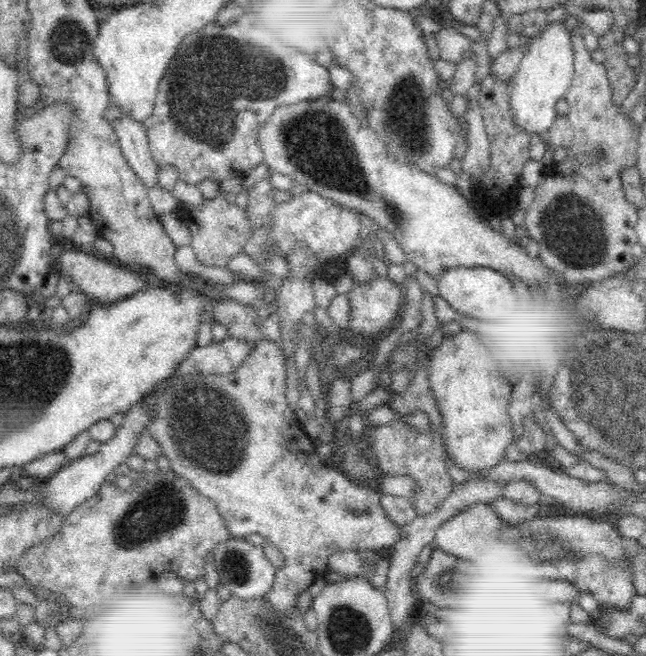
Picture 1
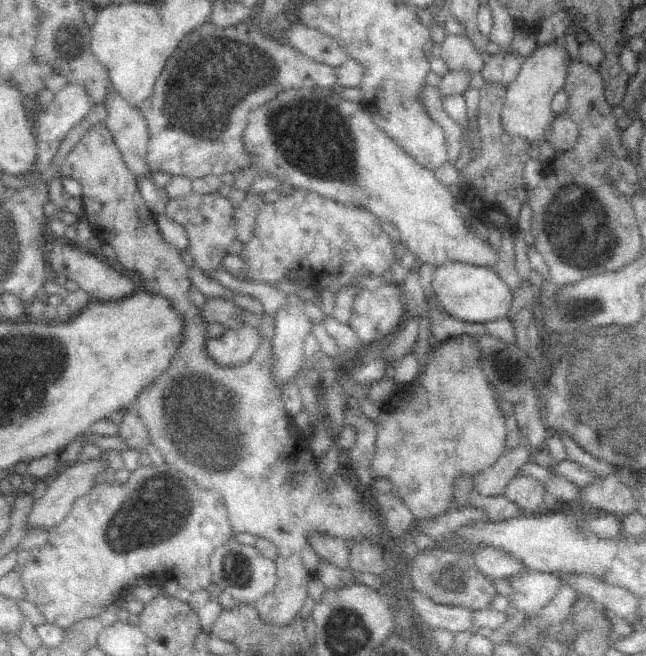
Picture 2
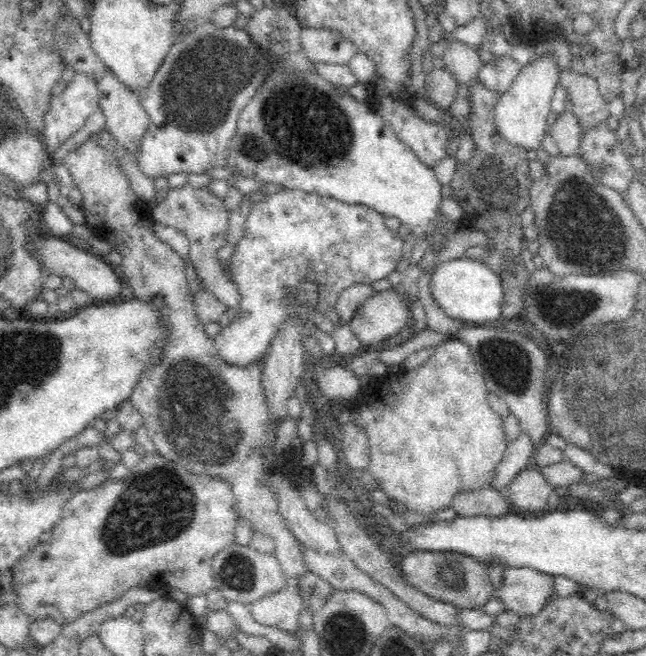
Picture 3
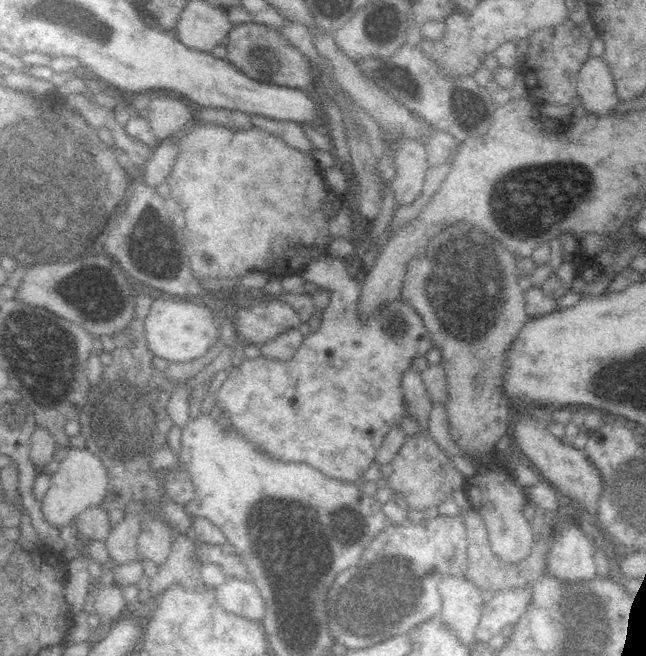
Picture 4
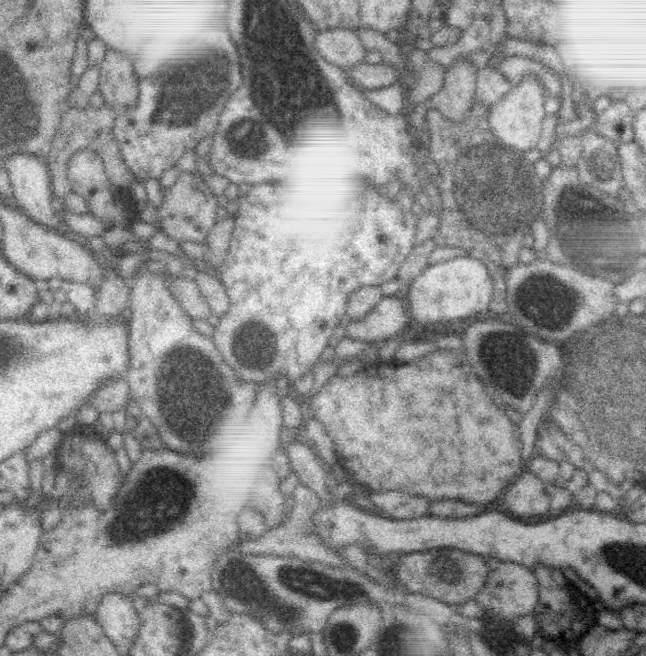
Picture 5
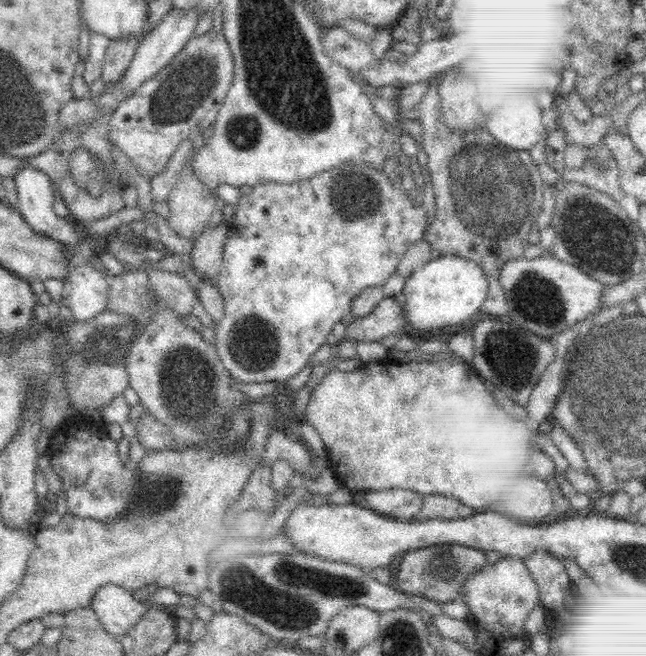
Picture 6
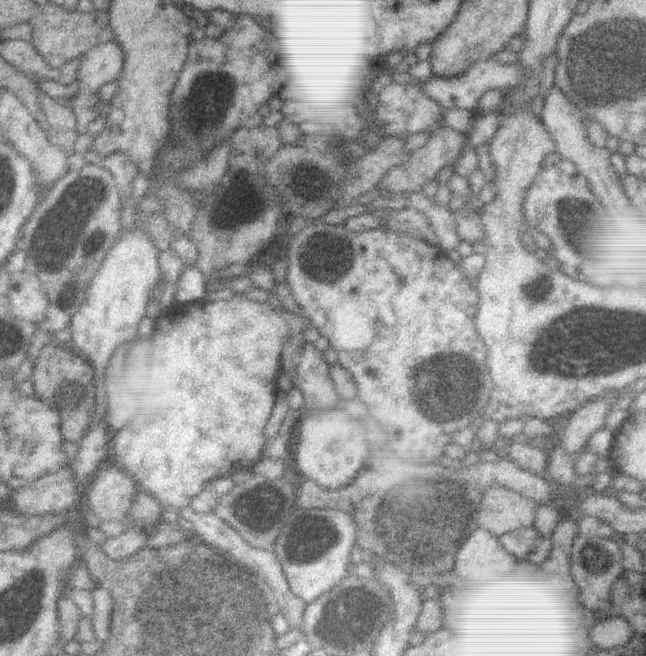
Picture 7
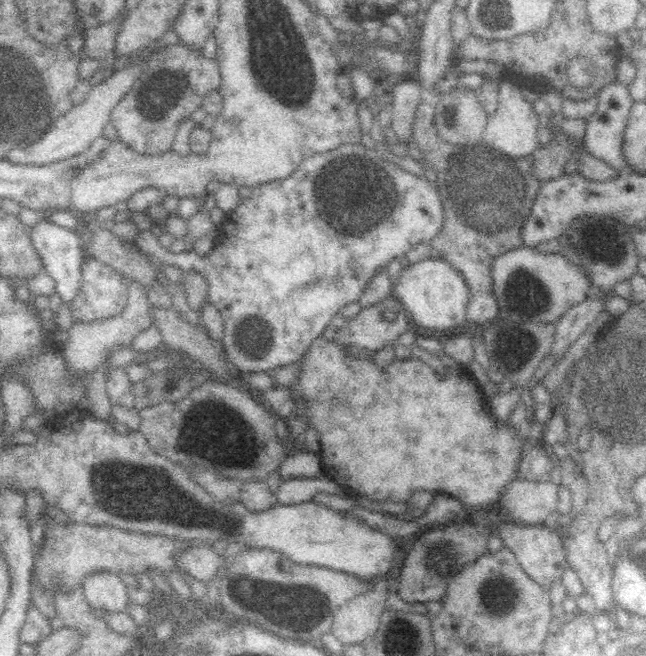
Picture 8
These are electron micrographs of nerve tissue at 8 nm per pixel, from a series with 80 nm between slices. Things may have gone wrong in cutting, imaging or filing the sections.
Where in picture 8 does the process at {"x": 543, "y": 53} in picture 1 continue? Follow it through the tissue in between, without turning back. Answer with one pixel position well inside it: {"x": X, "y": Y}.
{"x": 513, "y": 131}

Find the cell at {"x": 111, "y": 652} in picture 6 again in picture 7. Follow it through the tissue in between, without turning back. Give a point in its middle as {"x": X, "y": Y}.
{"x": 60, "y": 36}

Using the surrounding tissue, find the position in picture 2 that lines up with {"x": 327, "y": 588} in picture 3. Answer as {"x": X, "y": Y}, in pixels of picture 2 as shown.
{"x": 327, "y": 588}

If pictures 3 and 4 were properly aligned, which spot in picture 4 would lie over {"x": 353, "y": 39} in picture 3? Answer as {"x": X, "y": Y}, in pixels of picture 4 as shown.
{"x": 220, "y": 600}

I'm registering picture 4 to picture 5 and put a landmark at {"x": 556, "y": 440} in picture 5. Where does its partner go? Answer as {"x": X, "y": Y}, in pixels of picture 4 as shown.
{"x": 126, "y": 160}

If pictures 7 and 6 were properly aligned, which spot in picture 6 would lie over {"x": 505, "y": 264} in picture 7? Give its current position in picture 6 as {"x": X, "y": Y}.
{"x": 222, "y": 164}

